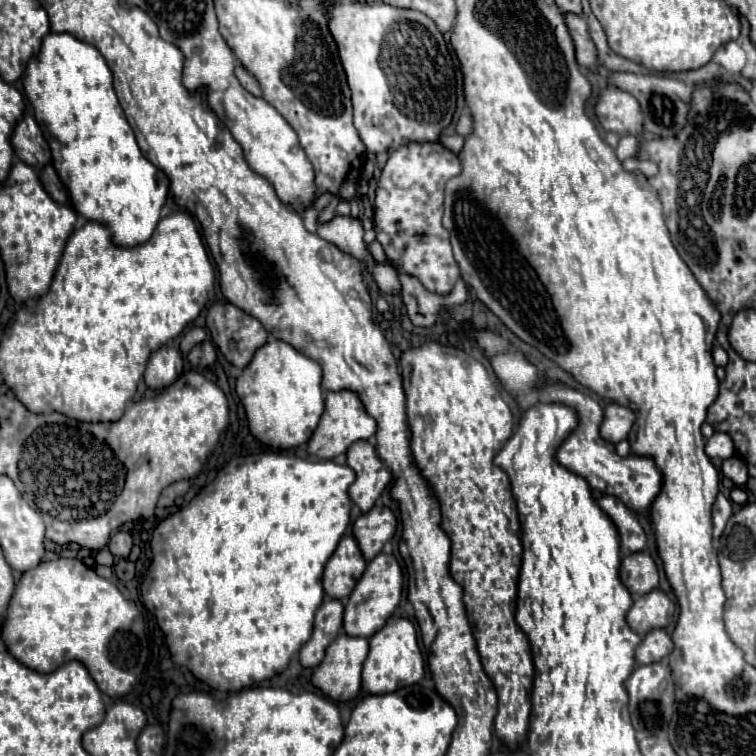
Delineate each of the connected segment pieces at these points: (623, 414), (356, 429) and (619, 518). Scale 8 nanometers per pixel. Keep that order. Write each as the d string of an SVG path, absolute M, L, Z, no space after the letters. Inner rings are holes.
M612 402L604 408L604 420L600 426L600 436L610 444L618 444L620 440L624 440L628 436L632 424L634 424L634 412L626 406Z
M340 390L340 392L326 392L326 408L324 414L318 422L318 428L314 430L310 442L308 442L308 454L318 456L322 460L330 460L338 454L344 454L350 444L358 442L358 440L368 440L370 436L374 436L376 432L376 422L374 418L370 418L360 402L360 398L350 392L350 390Z
M608 494L598 498L598 506L602 508L602 512L608 514L608 518L618 528L622 556L640 552L644 548L644 544L646 544L646 534L644 534L640 522L636 520L636 516L618 498L608 496Z

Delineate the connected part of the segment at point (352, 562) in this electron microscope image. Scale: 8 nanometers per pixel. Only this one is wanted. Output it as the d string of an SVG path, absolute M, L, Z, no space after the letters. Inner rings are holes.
M344 536L324 566L322 586L330 598L348 598L354 584L362 576L366 562L352 536Z

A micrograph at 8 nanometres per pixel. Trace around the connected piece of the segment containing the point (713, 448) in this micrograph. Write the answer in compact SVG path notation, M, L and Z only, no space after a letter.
M714 432L714 436L710 440L706 440L706 454L712 460L726 460L730 456L736 454L734 450L734 442L728 434L722 432Z

